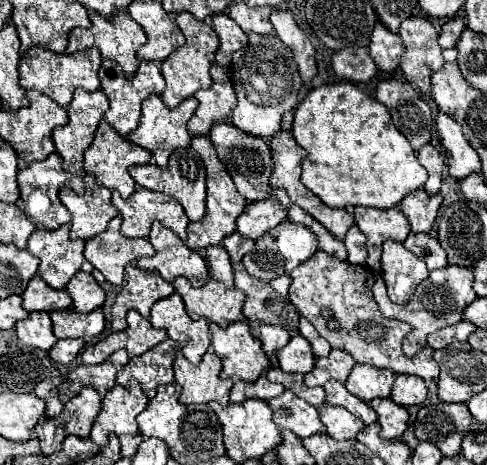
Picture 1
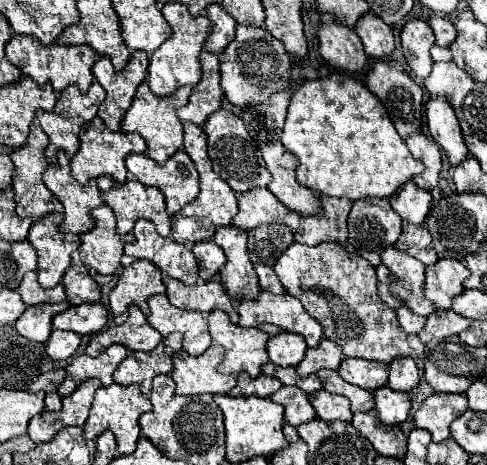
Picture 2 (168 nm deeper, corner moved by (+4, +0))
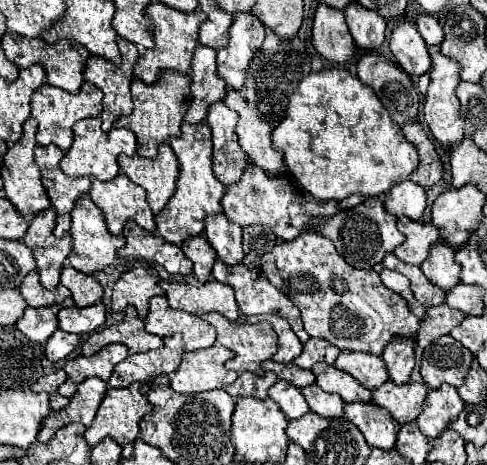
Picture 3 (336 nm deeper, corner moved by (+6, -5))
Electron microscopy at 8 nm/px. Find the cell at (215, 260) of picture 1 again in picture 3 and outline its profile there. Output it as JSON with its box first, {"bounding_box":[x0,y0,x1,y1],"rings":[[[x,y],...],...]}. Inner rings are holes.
{"bounding_box":[182,235,216,283],"rings":[[[204,235],[190,237],[182,243],[184,255],[194,263],[194,275],[200,283],[206,283],[212,275],[212,265],[216,261],[216,253]]]}

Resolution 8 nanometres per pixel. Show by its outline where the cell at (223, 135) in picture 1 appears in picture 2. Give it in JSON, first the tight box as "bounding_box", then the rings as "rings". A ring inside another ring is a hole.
{"bounding_box":[202,110,270,194],"rings":[[[218,110],[204,122],[202,128],[208,136],[208,156],[212,160],[214,172],[222,180],[226,180],[236,194],[248,192],[252,188],[264,188],[268,184],[270,172],[266,170],[260,150],[254,144],[254,140],[248,136],[244,122],[236,114],[228,112],[228,110]]]}

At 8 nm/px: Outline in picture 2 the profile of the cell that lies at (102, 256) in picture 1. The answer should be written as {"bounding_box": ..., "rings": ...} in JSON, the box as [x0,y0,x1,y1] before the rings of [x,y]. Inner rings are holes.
{"bounding_box":[72,206,124,274],"rings":[[[98,206],[94,212],[92,212],[92,216],[96,218],[96,226],[90,230],[90,232],[86,232],[86,234],[82,234],[80,236],[80,248],[72,254],[72,258],[74,258],[74,262],[76,264],[84,264],[84,266],[90,266],[90,268],[94,268],[98,274],[114,274],[116,270],[118,270],[118,266],[120,266],[120,258],[122,258],[122,254],[124,254],[124,238],[116,232],[116,216],[114,216],[114,212],[112,212],[112,208],[108,208],[108,206]]]}

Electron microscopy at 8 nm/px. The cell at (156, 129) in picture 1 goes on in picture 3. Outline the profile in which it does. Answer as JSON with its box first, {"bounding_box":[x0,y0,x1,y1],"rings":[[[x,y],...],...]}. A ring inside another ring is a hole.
{"bounding_box":[114,69,190,159],"rings":[[[172,69],[162,71],[154,85],[146,85],[144,81],[138,81],[138,77],[134,77],[130,83],[130,91],[134,111],[128,117],[120,117],[114,125],[132,129],[138,141],[136,153],[140,157],[154,159],[158,155],[158,145],[168,137],[178,137],[180,133],[180,123],[190,105],[190,73],[174,73]]]}

